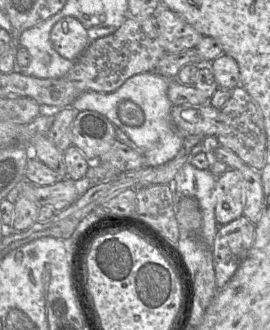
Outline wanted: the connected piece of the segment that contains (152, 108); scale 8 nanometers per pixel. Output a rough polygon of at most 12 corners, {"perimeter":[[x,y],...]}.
{"perimeter":[[155,71],[71,107],[106,116],[147,166],[177,155],[171,80]]}

